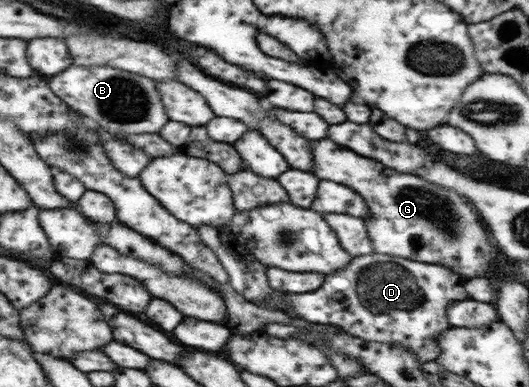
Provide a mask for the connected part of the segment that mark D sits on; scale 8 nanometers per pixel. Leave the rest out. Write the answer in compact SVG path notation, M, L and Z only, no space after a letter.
M377 254L354 257L355 262L339 274L329 274L315 292L307 294L287 294L287 298L277 300L279 310L293 310L299 318L315 324L334 325L347 333L367 341L377 341L403 345L411 353L418 355L418 362L423 364L436 360L439 356L438 336L450 329L449 308L454 303L469 299L465 289L466 279L461 278L449 267L438 263L425 263L405 258Z

